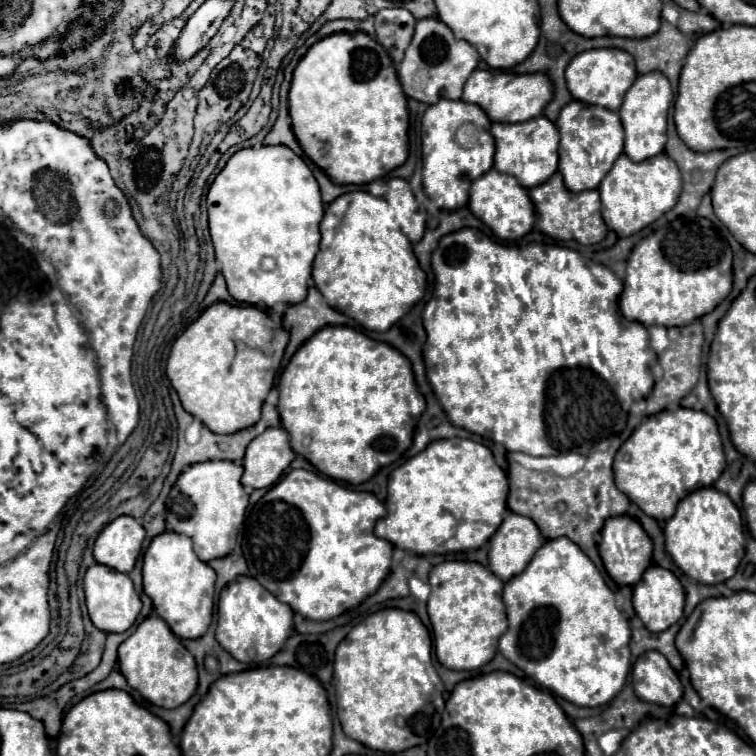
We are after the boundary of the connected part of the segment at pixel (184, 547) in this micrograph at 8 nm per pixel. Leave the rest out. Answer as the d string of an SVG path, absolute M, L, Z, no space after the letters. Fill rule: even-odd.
M165 531L151 539L143 555L143 591L151 597L157 615L177 637L197 639L209 629L213 617L213 585L215 571L195 555L187 535Z

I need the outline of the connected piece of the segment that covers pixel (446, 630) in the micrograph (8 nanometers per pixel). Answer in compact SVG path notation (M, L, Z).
M443 561L431 569L431 595L427 613L435 637L439 663L455 671L471 671L489 663L497 653L497 641L507 631L505 605L501 601L503 581L475 561Z

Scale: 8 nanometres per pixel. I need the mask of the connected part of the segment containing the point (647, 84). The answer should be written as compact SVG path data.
M661 71L639 75L635 83L629 87L623 105L619 109L619 115L625 129L625 155L631 161L643 161L663 151L667 143L667 115L671 101L673 101L673 91L669 79Z

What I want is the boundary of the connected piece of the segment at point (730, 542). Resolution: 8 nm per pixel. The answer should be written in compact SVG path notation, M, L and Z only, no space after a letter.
M701 487L679 501L675 515L665 523L665 549L677 567L699 583L723 583L735 575L745 553L741 513L729 495L715 487Z

